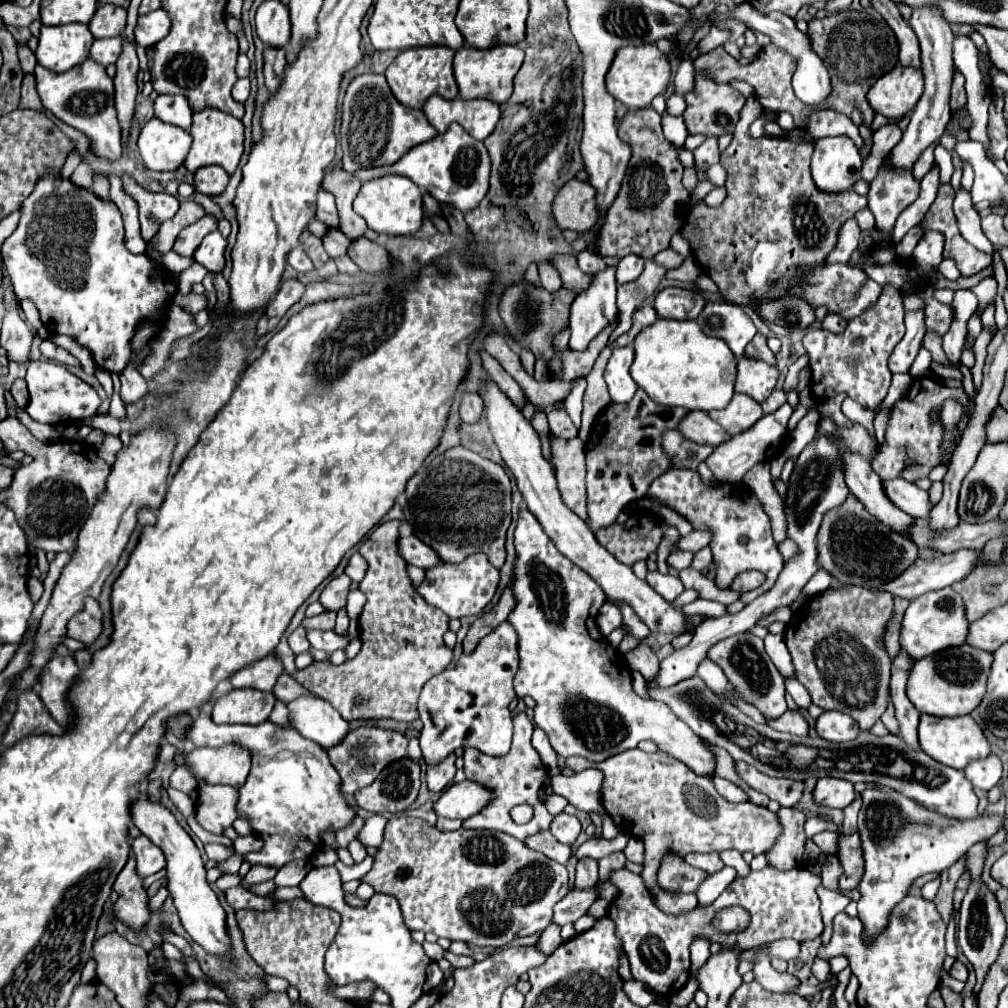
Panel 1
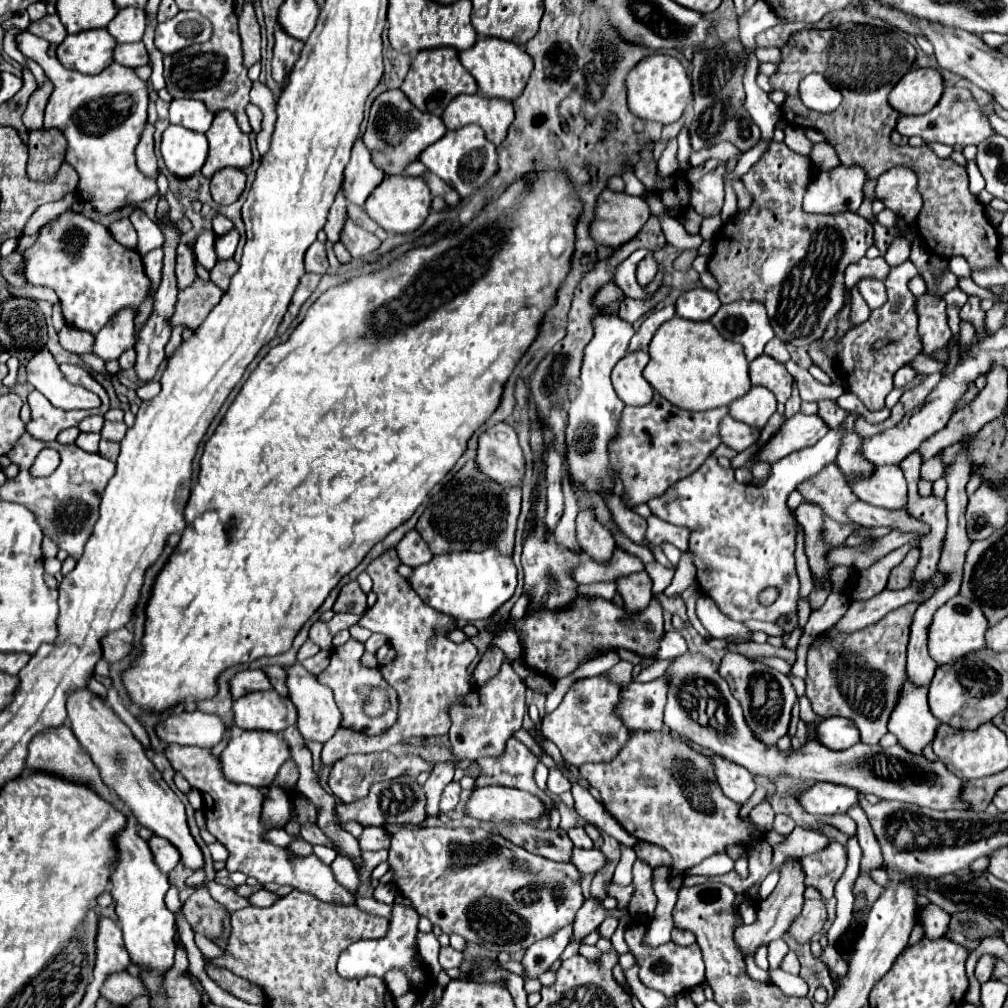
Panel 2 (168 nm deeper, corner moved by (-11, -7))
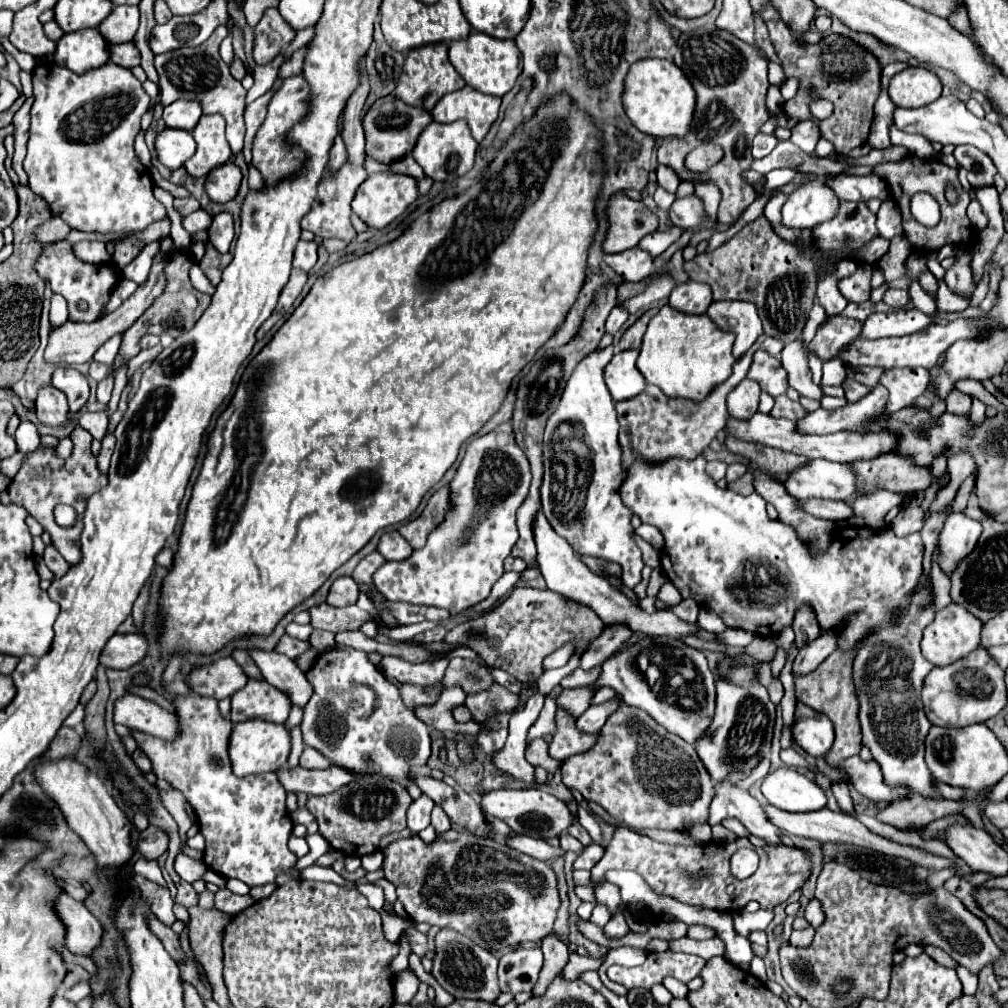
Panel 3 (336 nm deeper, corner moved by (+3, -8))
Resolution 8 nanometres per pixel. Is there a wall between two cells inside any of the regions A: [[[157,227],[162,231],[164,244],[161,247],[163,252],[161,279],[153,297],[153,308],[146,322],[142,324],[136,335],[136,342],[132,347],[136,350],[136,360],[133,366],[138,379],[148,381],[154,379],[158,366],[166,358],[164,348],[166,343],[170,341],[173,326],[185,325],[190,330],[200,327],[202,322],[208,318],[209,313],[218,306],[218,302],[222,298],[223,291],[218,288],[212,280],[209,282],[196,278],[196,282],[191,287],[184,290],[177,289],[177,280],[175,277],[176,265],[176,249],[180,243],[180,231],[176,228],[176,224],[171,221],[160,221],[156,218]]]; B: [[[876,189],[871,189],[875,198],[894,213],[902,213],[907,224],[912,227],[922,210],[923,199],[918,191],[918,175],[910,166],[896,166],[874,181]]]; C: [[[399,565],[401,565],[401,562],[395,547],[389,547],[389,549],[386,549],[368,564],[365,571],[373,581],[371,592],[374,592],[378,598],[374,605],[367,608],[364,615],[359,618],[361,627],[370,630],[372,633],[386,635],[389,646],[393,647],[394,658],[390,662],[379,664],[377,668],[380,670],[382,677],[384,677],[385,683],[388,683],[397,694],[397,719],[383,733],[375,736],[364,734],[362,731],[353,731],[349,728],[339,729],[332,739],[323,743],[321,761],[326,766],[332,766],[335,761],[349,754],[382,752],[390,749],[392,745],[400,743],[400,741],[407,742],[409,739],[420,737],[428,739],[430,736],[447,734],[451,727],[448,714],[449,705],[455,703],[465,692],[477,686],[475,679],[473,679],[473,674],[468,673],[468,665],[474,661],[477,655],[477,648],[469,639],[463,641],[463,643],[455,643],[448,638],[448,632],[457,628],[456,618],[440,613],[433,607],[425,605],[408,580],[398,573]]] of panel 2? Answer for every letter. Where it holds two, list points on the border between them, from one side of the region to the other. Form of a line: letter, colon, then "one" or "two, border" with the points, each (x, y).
A: two, border (179, 290), (177, 292), (174, 312), (169, 320), (173, 325)
B: one
C: one

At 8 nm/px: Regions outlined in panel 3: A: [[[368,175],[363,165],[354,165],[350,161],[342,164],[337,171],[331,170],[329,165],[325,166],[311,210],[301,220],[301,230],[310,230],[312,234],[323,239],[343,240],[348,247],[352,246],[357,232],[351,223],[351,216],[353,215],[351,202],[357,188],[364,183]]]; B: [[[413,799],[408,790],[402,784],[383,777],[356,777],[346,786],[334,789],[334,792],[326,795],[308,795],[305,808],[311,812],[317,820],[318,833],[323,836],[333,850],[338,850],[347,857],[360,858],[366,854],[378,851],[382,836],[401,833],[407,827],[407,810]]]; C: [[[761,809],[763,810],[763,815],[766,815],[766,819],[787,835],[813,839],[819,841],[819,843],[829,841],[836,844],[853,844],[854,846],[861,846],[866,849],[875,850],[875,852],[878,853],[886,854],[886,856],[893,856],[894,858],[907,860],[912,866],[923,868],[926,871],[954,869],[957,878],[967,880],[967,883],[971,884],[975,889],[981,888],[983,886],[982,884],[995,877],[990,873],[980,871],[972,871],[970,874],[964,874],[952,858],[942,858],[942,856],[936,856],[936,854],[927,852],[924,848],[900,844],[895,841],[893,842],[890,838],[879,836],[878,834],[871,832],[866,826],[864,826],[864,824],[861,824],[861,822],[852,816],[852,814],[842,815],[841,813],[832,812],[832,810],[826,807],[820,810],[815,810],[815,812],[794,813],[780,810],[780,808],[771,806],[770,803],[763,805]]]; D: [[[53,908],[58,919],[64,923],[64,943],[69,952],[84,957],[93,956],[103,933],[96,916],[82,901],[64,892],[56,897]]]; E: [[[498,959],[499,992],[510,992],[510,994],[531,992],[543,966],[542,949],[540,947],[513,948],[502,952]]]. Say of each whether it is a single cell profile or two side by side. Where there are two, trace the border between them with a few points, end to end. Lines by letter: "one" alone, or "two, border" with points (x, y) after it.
A: one
B: one
C: one
D: one
E: one

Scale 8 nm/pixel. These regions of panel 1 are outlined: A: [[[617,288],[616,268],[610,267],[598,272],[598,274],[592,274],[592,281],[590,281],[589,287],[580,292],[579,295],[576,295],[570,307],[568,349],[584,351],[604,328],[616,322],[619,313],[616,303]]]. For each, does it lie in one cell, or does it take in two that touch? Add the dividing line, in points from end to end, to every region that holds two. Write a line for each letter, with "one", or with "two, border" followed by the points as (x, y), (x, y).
A: one

